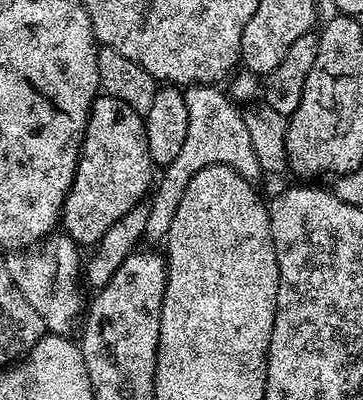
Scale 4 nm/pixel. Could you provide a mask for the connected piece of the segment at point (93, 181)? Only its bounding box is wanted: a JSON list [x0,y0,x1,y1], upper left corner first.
[62,94,153,246]

